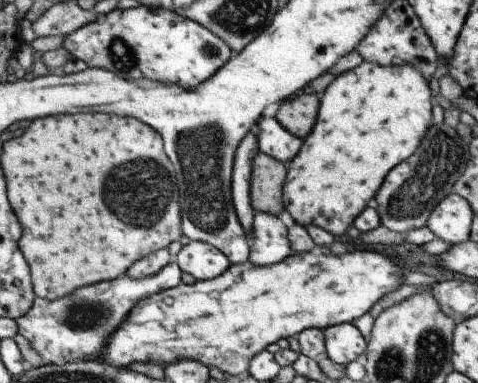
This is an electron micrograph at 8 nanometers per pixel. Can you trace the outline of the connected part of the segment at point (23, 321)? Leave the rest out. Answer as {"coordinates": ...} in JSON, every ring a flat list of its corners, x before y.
{"coordinates":[[177,261,166,265,160,273,135,279,130,275,76,289,71,296,56,300,37,298,32,310,16,319,18,331,42,358,42,365,66,365,71,362,96,362,108,349,112,335,122,327,130,313,148,297,174,289,182,284,182,269]]}

